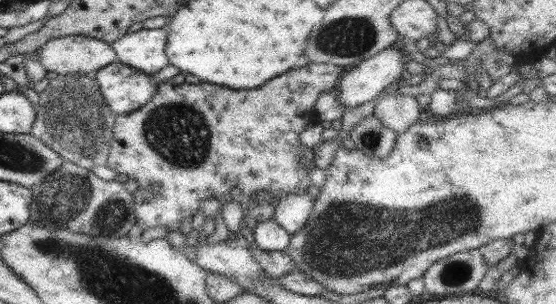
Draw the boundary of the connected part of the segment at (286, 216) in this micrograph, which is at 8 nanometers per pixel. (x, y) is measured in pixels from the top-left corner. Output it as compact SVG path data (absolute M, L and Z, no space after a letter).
M290 194L280 198L274 208L273 218L290 235L303 228L309 213L312 211L314 200L305 194Z

